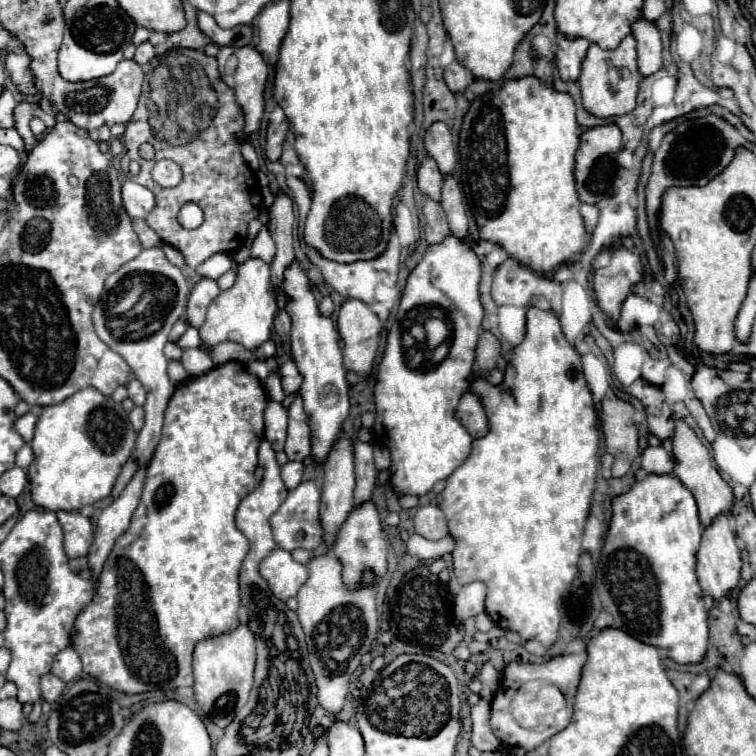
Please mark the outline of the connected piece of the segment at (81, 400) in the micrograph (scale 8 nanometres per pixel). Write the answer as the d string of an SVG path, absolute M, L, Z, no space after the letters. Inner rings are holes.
M85 387L57 405L43 407L31 441L35 455L29 465L33 503L49 511L73 511L105 499L121 467L131 457L135 441L137 431L121 403L115 403L95 387Z

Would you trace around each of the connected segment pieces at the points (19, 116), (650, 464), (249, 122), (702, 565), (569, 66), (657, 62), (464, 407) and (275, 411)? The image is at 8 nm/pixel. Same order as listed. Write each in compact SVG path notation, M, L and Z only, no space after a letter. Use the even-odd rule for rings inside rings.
M21 101L21 103L17 105L17 109L15 109L15 129L19 131L21 139L25 141L25 149L21 151L21 163L19 163L17 169L11 173L11 189L13 189L13 185L15 185L15 179L17 179L19 171L21 171L21 167L25 165L27 155L31 153L31 149L33 149L35 143L37 143L37 137L35 137L35 135L31 133L31 129L29 129L29 121L31 121L31 105L27 105L27 101Z
M647 447L641 455L641 467L649 475L667 475L673 471L675 457L665 447Z
M223 47L217 55L219 69L223 81L233 89L237 97L237 105L241 107L245 115L243 125L243 141L247 141L255 131L259 131L259 123L265 111L265 83L267 83L267 65L261 57L261 53L255 47ZM229 55L235 55L239 61L239 67L235 75L225 75L223 67Z
M727 515L717 517L711 525L711 529L705 529L701 547L697 553L697 577L703 595L709 595L713 601L721 601L723 597L729 597L731 591L737 587L739 577L741 577L741 555L739 547L735 543L735 535L729 527Z
M559 35L555 61L557 61L559 75L561 75L563 81L577 81L579 79L581 63L583 63L583 59L587 55L589 45L591 43L587 39L575 39L575 41L571 41L571 39Z
M639 19L633 25L633 37L637 41L637 67L643 77L657 73L663 65L661 61L661 33L655 23Z
M471 391L463 393L463 397L459 399L459 405L455 409L455 417L461 421L461 425L469 431L469 435L473 439L485 437L489 431L483 401L477 393L471 393Z
M269 399L265 407L265 439L271 441L275 451L281 451L285 443L285 433L287 433L287 409L281 403Z

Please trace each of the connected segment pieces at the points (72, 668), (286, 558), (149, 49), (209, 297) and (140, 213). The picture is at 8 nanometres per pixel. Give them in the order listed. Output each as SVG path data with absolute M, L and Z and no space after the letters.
M71 645L55 655L55 663L53 663L51 673L55 673L65 683L71 683L81 675L81 659Z
M273 549L261 561L259 573L271 585L271 593L281 601L297 595L301 585L307 581L307 567L297 563L285 549Z
M145 41L145 43L141 43L141 45L137 47L133 61L139 63L139 65L145 65L145 63L149 63L153 57L155 57L155 47L153 47L149 41Z
M201 279L191 295L189 295L189 305L187 305L187 321L191 327L201 327L207 315L209 303L219 295L219 287L213 279Z
M129 179L121 185L121 199L127 215L133 219L145 219L147 213L155 207L153 193L147 187Z

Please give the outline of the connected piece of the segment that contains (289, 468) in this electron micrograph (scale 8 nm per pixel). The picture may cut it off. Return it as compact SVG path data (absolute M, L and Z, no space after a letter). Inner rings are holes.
M289 461L289 463L285 463L281 469L283 469L285 487L287 487L287 489L295 489L295 487L301 483L301 477L303 477L303 463L299 463L299 461Z

